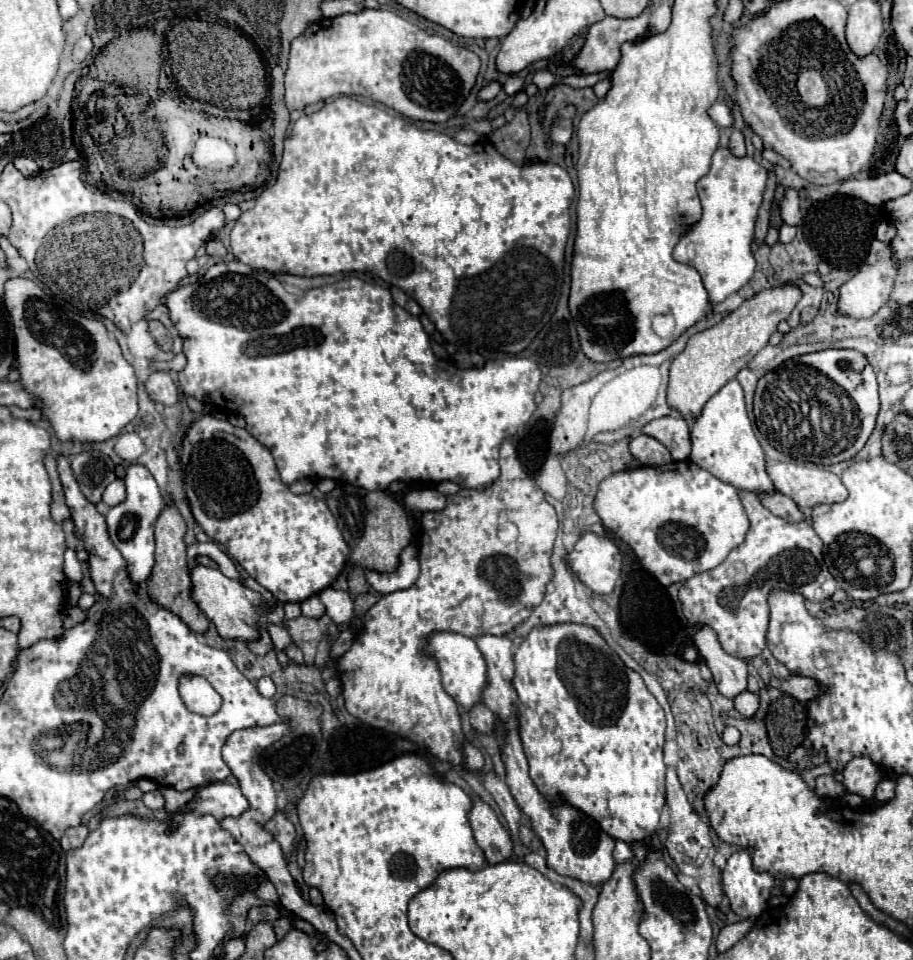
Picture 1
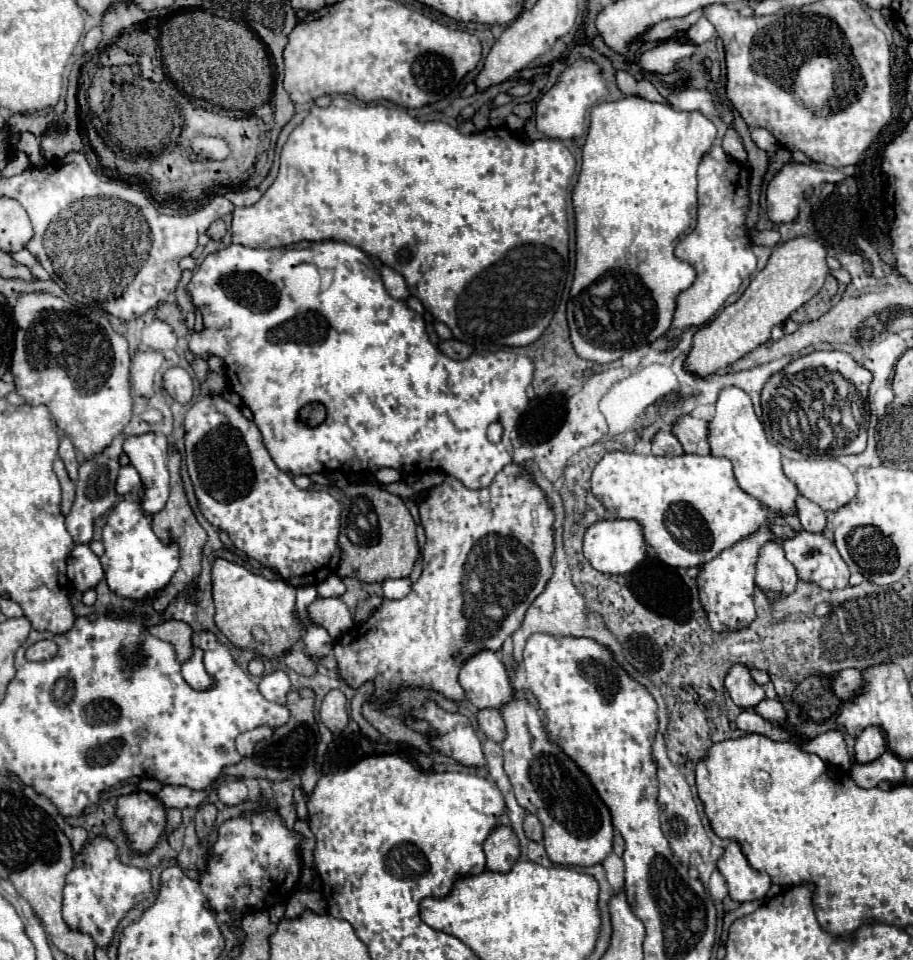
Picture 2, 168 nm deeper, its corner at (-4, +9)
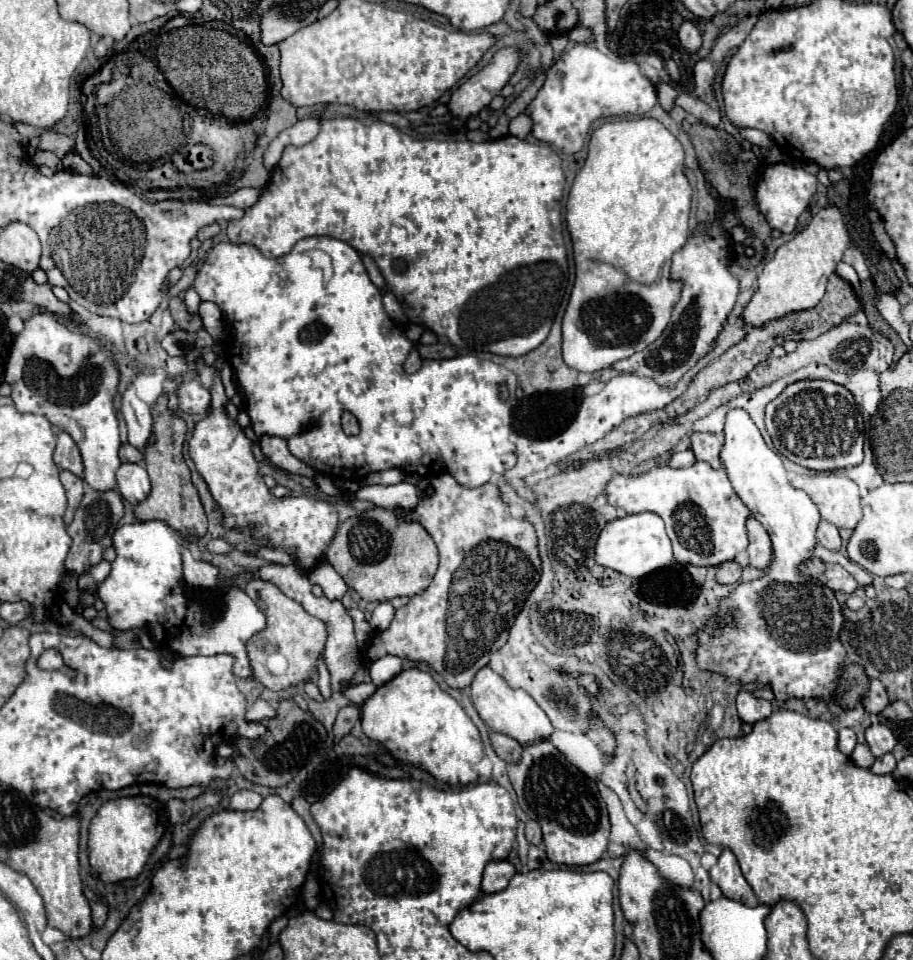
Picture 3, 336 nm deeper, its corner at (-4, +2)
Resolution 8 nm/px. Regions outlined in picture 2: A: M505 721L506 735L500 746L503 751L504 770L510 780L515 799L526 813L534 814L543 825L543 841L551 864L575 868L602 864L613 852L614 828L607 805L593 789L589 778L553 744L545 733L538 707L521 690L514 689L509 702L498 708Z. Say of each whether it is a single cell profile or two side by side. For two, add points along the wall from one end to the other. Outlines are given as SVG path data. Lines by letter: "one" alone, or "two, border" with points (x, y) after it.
A: one

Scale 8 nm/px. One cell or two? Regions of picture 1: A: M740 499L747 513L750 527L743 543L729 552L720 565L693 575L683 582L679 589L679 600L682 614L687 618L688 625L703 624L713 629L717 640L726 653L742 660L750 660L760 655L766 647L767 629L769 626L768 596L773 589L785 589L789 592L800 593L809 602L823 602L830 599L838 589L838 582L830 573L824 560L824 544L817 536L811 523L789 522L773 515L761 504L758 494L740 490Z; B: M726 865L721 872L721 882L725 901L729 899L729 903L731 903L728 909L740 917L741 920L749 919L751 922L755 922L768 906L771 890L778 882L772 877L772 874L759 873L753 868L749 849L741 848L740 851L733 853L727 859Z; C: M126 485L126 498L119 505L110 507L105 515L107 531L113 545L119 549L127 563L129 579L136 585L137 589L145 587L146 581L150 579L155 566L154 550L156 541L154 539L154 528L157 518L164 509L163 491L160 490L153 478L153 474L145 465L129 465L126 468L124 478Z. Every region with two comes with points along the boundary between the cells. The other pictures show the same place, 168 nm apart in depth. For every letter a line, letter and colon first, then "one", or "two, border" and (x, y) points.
A: one
B: one
C: one

